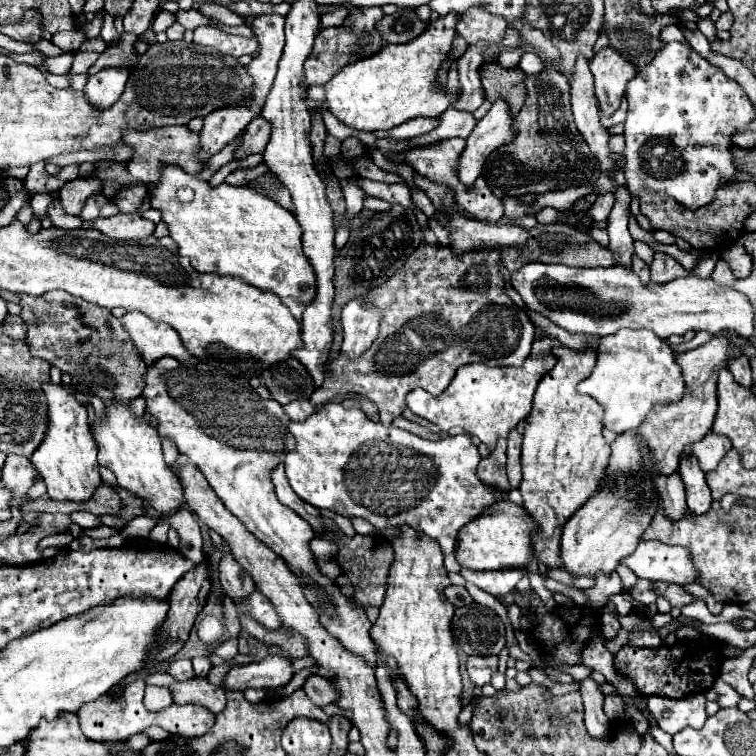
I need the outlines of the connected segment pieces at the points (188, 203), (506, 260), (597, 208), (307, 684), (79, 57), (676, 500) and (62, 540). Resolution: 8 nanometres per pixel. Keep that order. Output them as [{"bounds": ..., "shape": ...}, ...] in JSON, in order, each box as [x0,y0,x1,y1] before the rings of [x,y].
[{"bounds":[148,165,314,321],"shape":[[[164,165],[160,169],[158,181],[148,189],[150,207],[162,213],[162,221],[168,225],[170,237],[178,245],[178,253],[190,257],[190,263],[196,271],[240,277],[242,281],[260,287],[262,291],[272,291],[300,321],[304,303],[314,299],[314,271],[310,271],[310,263],[306,263],[302,255],[302,231],[298,231],[298,221],[290,211],[278,207],[276,201],[258,195],[250,187],[234,187],[228,183],[212,187],[208,181],[200,179],[198,175],[186,173],[178,165]]]},{"bounds":[500,223,616,273],"shape":[[[550,223],[550,225],[536,225],[530,229],[530,239],[526,241],[526,247],[500,247],[500,257],[502,265],[514,273],[522,265],[540,261],[540,263],[562,263],[568,267],[612,267],[616,265],[614,253],[608,247],[602,247],[596,243],[590,233],[580,231],[580,241],[578,241],[578,231],[574,227],[568,227],[564,223]]]},{"bounds":[586,193,614,223],"shape":[[[606,193],[606,195],[598,195],[596,203],[586,211],[588,217],[590,217],[594,223],[606,221],[606,215],[610,213],[610,203],[614,203],[614,201],[610,199],[610,193]]]},{"bounds":[302,675,334,707],"shape":[[[313,675],[308,677],[302,685],[302,689],[306,691],[308,699],[314,701],[318,707],[328,705],[334,701],[334,687],[330,687],[330,681],[326,681],[324,676]]]},{"bounds":[71,52,99,73],"shape":[[[77,52],[74,55],[71,73],[87,73],[89,68],[97,61],[99,53],[97,52]]]},{"bounds":[652,473,686,519],"shape":[[[678,473],[654,475],[652,483],[662,499],[664,511],[672,515],[672,519],[680,519],[686,513],[686,495],[682,477]]]},{"bounds":[39,533,74,551],"shape":[[[61,533],[56,535],[47,536],[39,543],[39,549],[43,551],[47,547],[57,546],[63,547],[68,545],[74,537],[70,533]]]}]

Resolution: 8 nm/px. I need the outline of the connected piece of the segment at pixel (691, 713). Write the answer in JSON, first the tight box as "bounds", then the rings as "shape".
{"bounds":[648,693,706,735],"shape":[[[690,693],[682,699],[668,699],[668,697],[648,697],[648,709],[656,719],[658,727],[666,733],[674,735],[682,727],[700,729],[706,719],[706,695],[704,693]]]}

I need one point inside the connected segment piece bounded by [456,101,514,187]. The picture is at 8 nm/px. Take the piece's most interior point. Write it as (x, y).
(495, 128)

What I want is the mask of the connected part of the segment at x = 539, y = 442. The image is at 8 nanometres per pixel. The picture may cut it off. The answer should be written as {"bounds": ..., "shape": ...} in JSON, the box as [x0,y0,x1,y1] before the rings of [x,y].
{"bounds":[520,345,610,567],"shape":[[[564,345],[552,347],[556,355],[556,365],[546,373],[536,389],[532,413],[524,429],[522,443],[522,483],[520,493],[524,497],[524,509],[540,523],[540,533],[534,535],[536,557],[546,567],[558,567],[558,543],[562,533],[562,523],[578,511],[588,497],[598,489],[598,479],[602,479],[608,459],[610,445],[602,435],[602,405],[590,397],[580,395],[576,385],[590,375],[596,365],[596,347],[588,345],[584,349],[568,349]]]}

